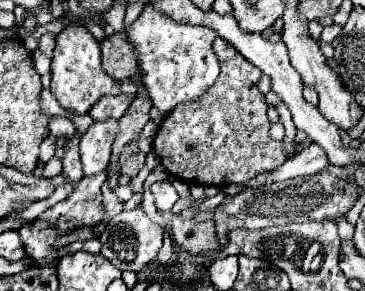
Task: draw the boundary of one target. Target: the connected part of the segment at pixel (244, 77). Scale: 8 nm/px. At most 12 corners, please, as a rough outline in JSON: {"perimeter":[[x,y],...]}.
{"perimeter":[[214,41],[216,83],[154,137],[170,175],[226,187],[286,161],[262,71]]}

